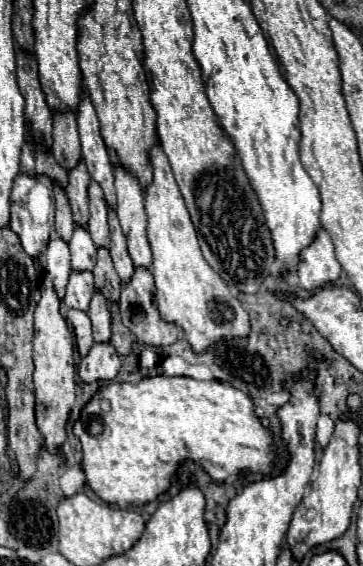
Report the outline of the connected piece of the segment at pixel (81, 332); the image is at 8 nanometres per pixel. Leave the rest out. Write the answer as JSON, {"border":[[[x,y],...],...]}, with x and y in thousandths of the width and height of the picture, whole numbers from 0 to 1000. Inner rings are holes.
{"border":[[[193,546],[182,560],[187,560],[187,567],[204,574],[204,588],[209,588],[209,602],[215,602],[215,620],[220,620],[220,627],[231,631],[231,627],[248,620],[253,606],[259,606],[248,560],[242,560],[237,549],[220,549],[220,546]]]}

